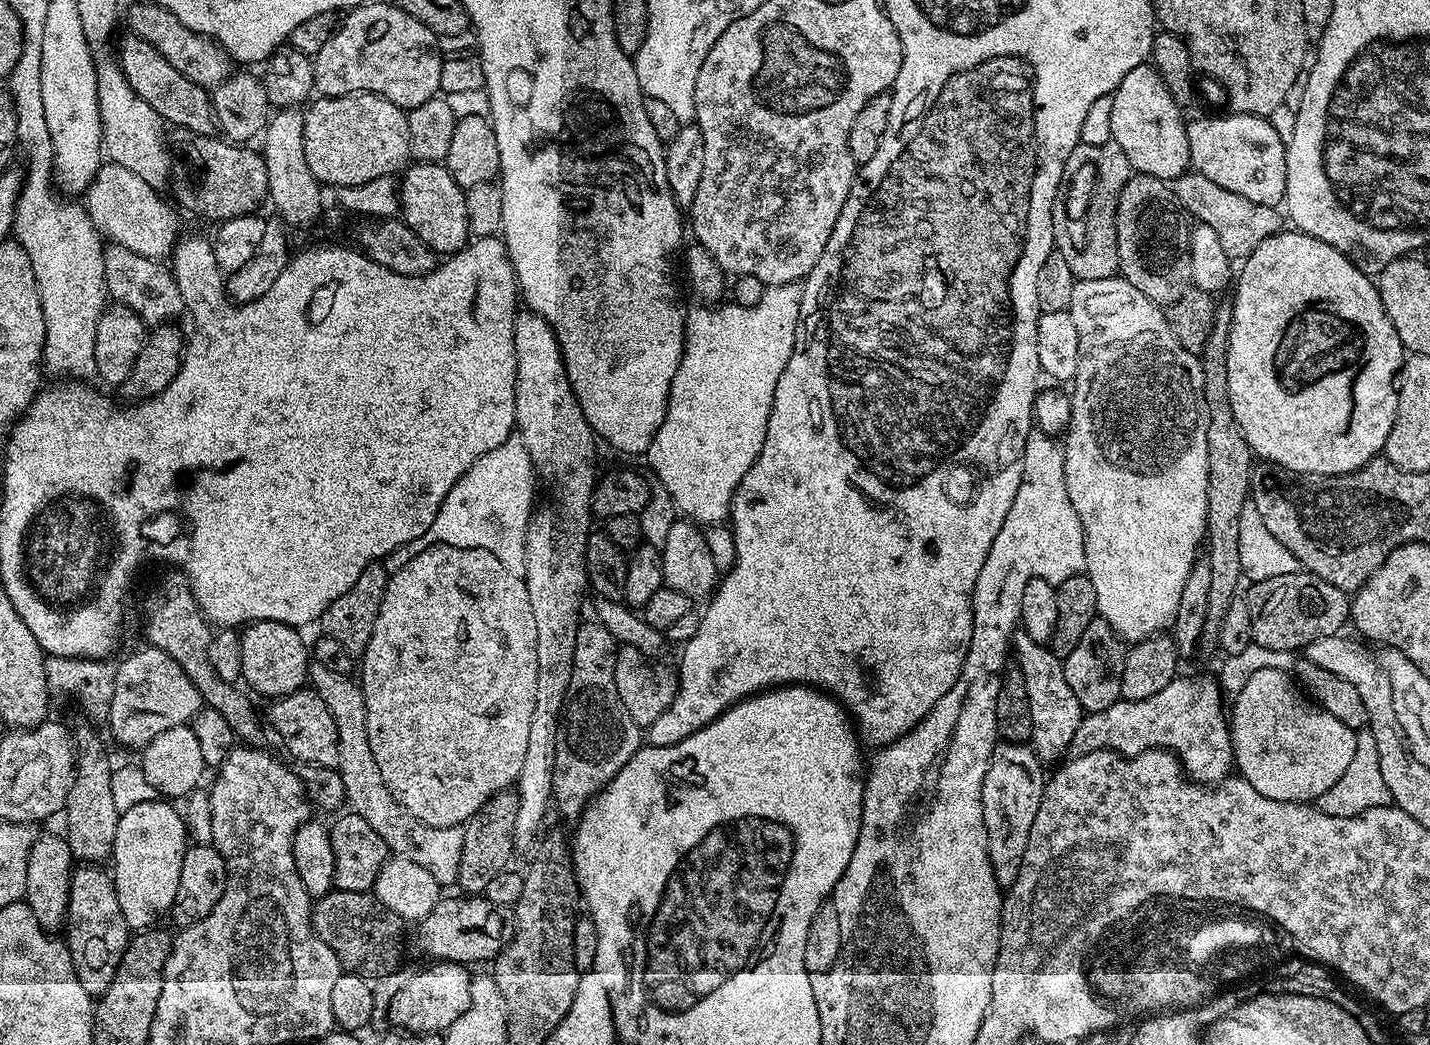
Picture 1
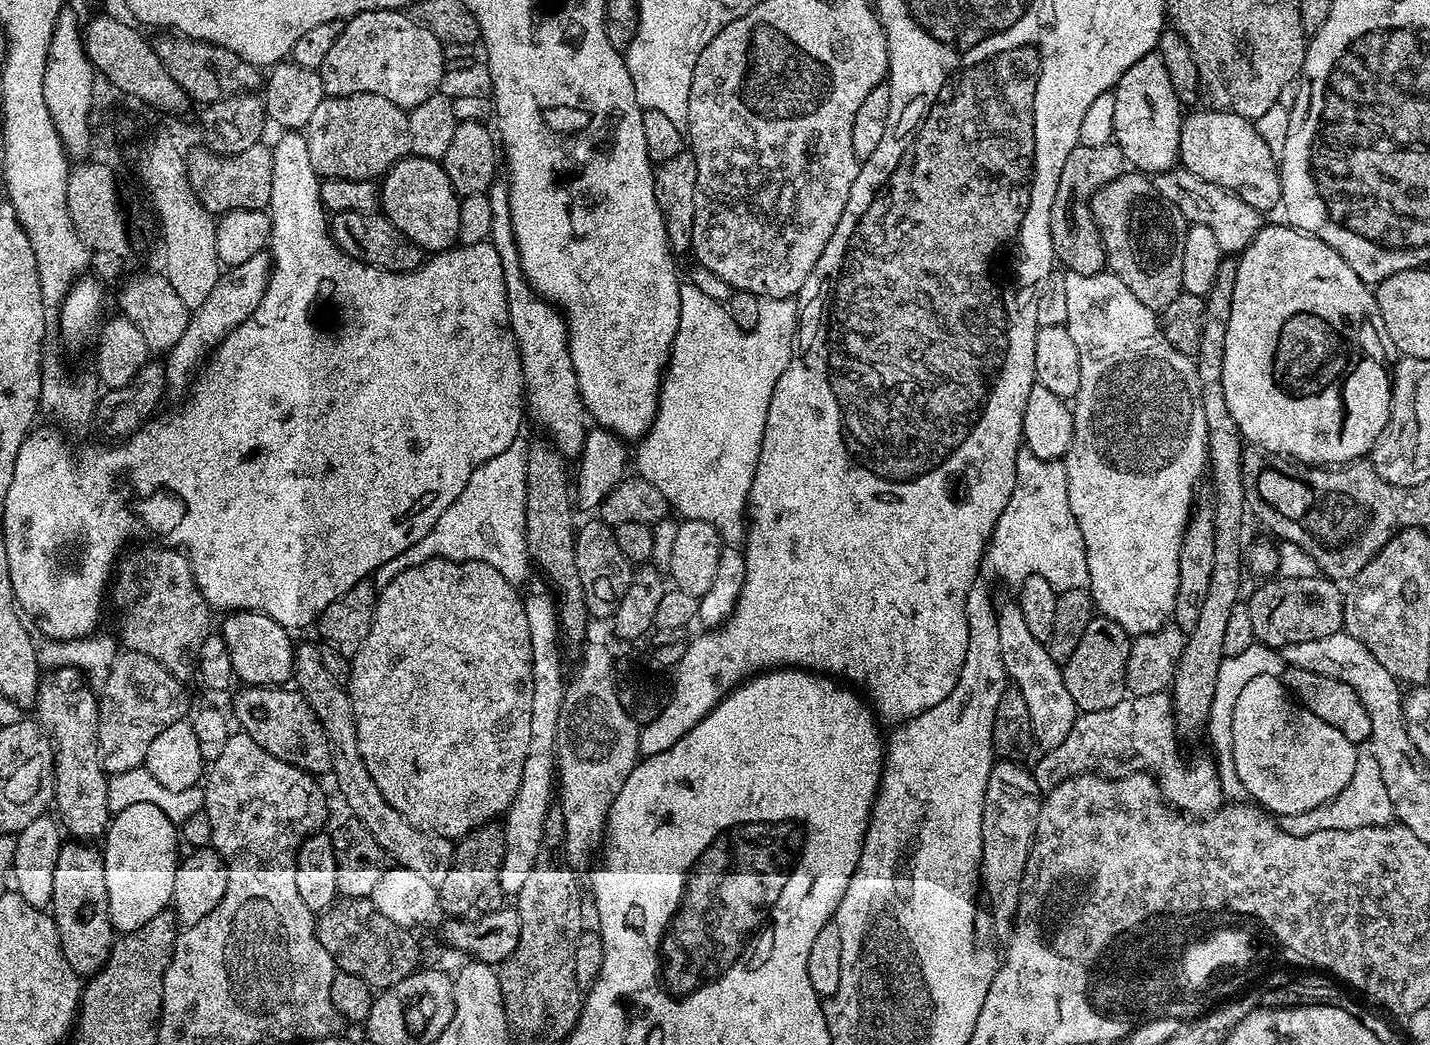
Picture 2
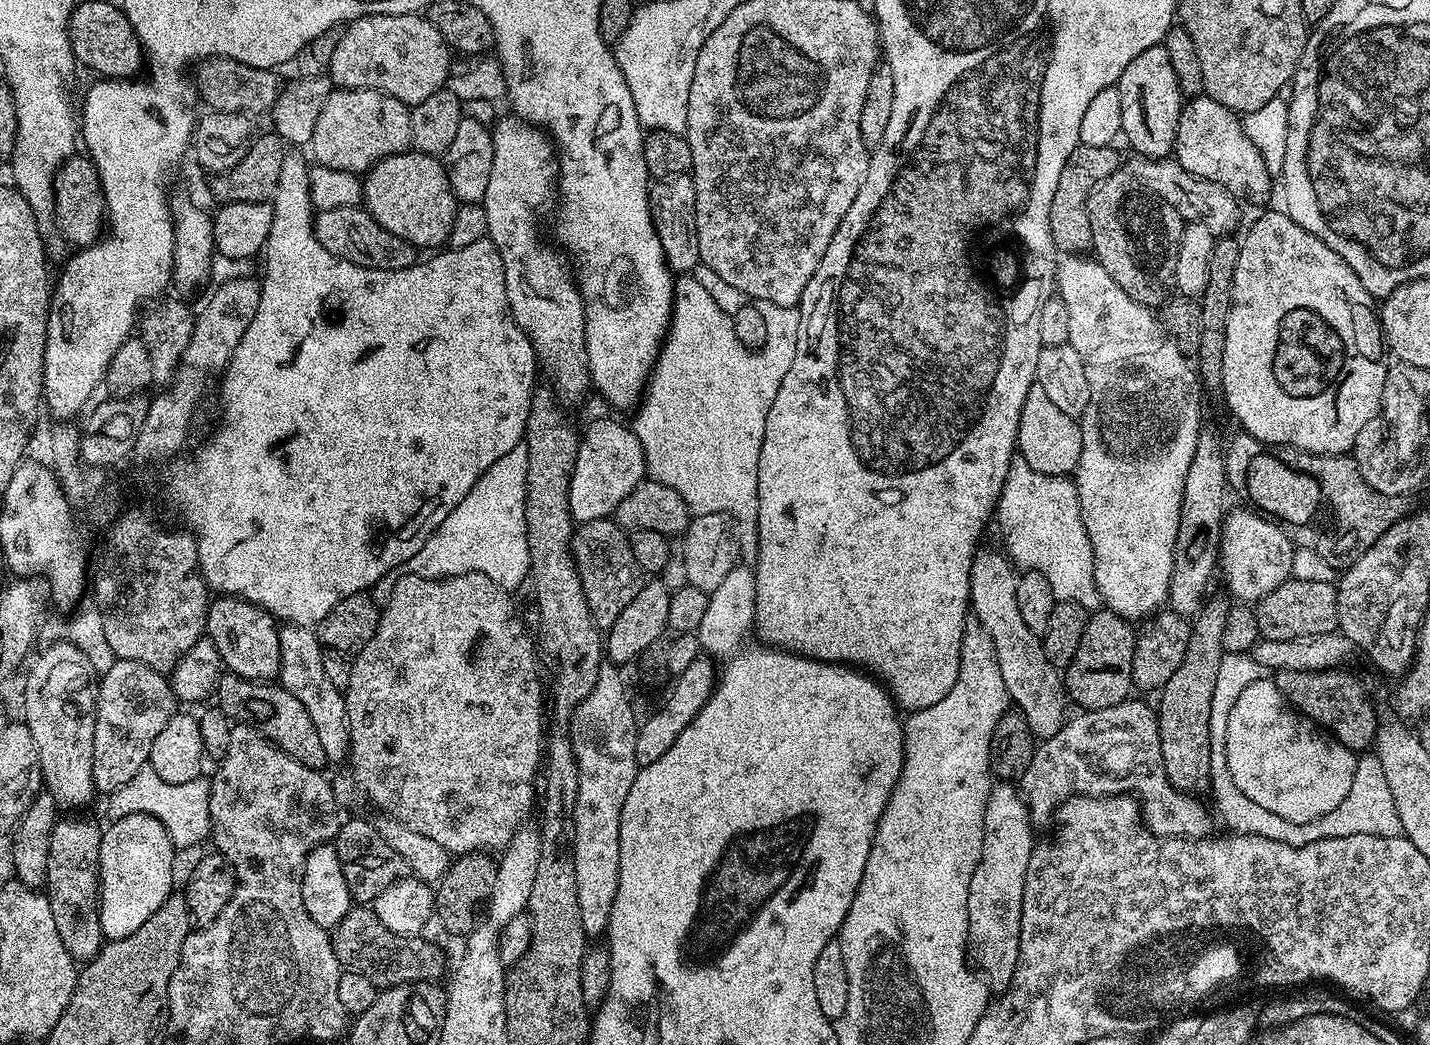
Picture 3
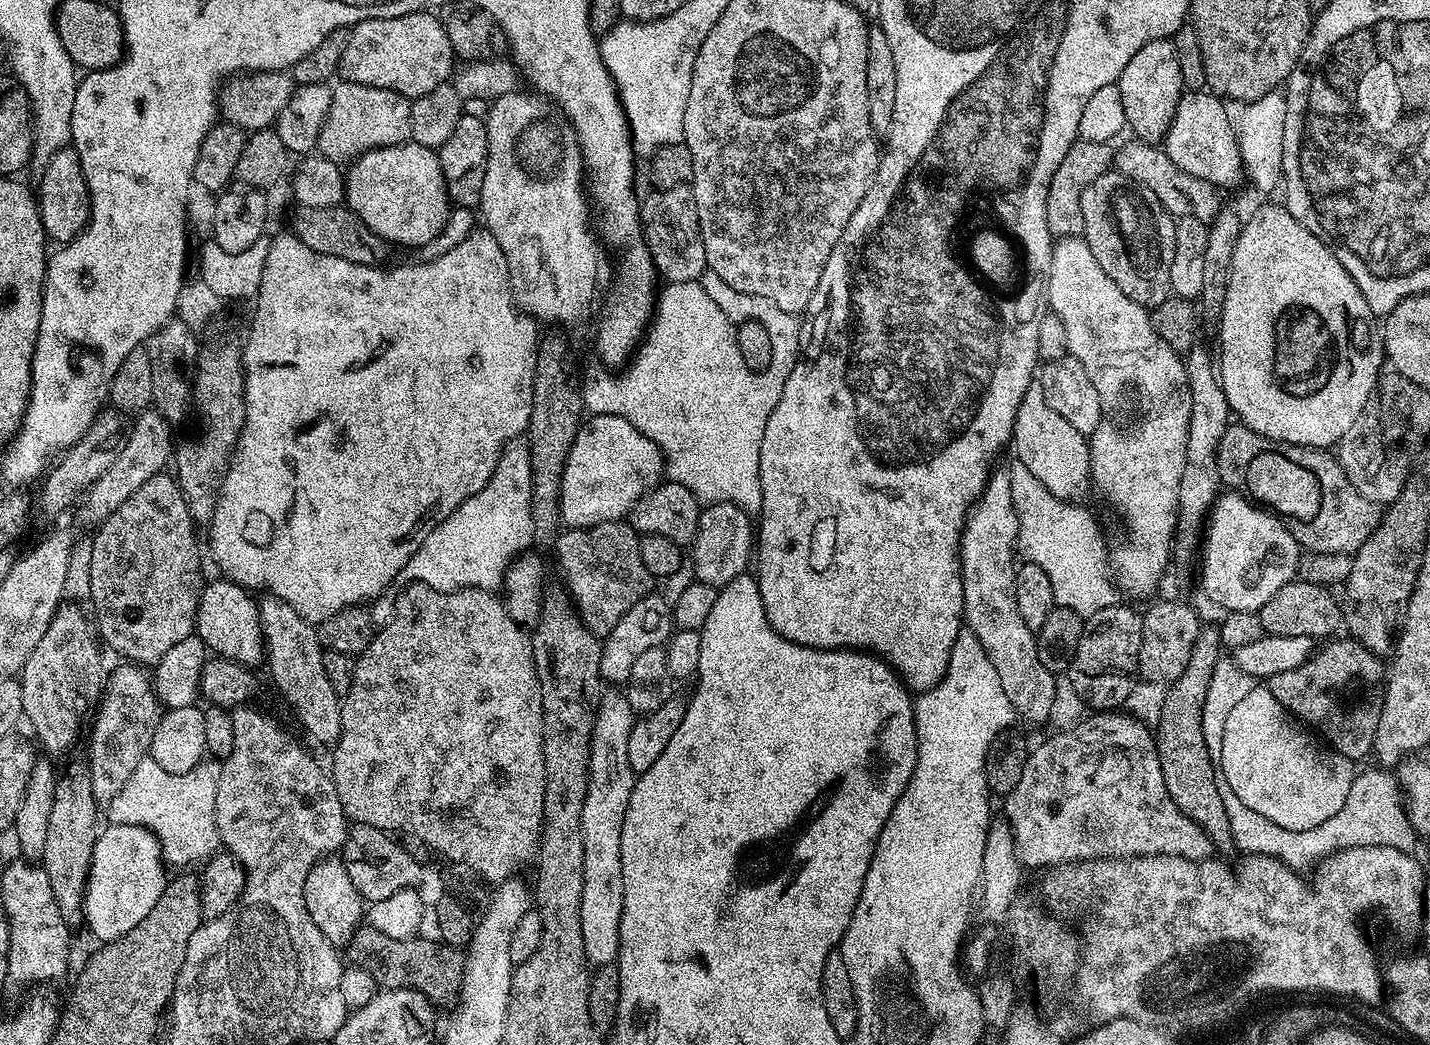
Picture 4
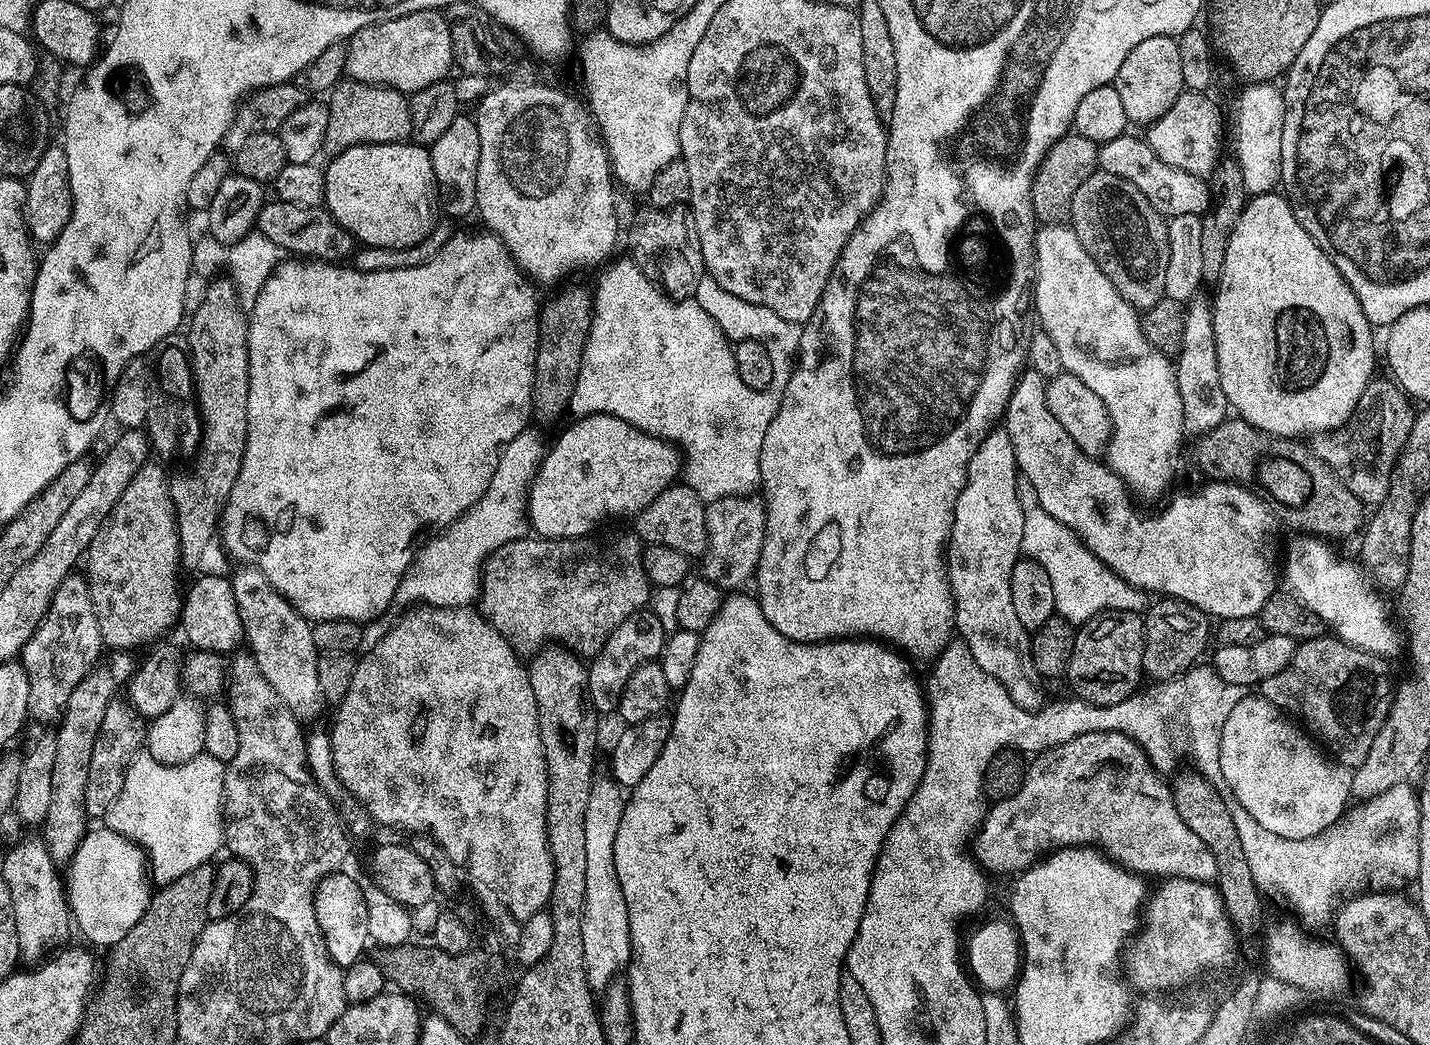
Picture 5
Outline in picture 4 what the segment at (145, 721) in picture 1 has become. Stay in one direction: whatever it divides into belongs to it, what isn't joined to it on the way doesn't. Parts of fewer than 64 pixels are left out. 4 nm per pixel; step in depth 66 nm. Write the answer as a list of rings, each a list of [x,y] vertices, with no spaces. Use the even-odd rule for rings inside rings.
[[[124,662],[113,673],[107,675],[98,712],[90,736],[90,752],[87,756],[91,792],[99,805],[107,806],[115,794],[122,790],[137,766],[149,755],[154,730],[163,715],[160,701],[155,695],[151,677],[139,665]]]

